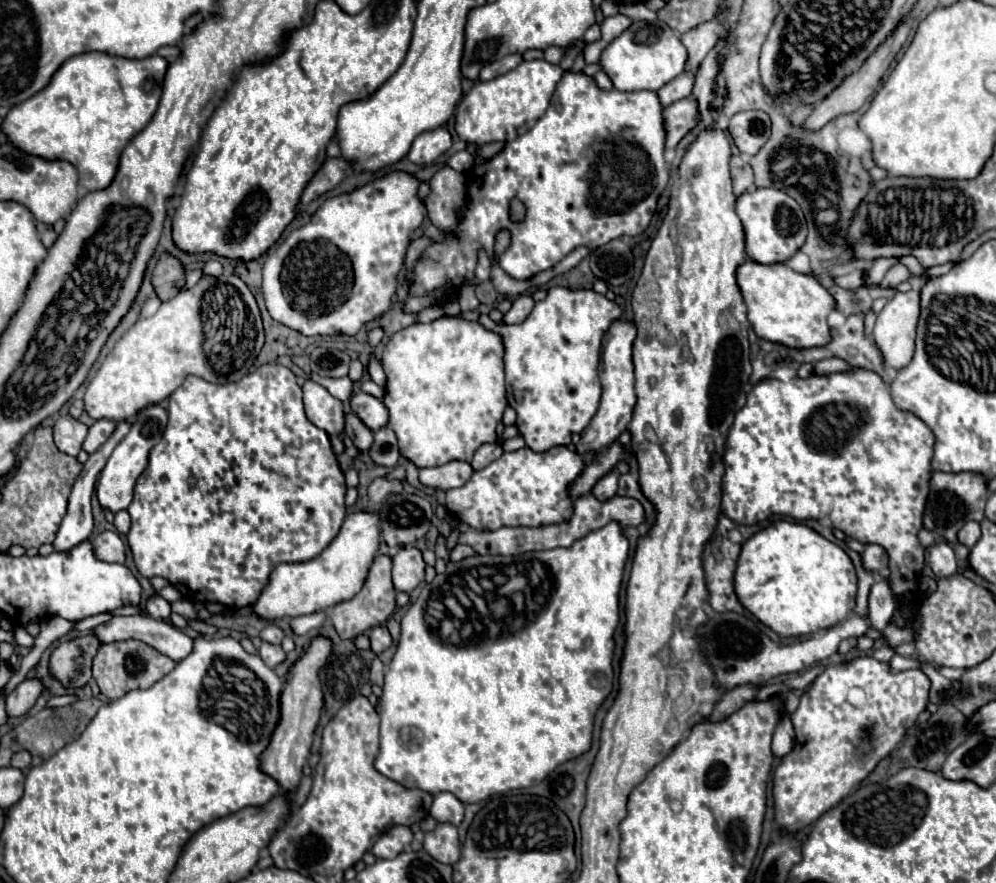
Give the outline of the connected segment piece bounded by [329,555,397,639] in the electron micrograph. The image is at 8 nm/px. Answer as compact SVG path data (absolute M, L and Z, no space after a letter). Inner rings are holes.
M377 555L373 559L373 565L369 569L369 575L365 579L363 589L349 601L343 601L329 611L329 617L333 621L333 627L343 639L355 639L367 629L373 629L387 621L387 617L395 611L395 587L391 583L391 559L387 555Z

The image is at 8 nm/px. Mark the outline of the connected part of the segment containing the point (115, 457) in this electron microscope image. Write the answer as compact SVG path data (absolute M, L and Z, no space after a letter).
M151 405L151 407L143 409L137 415L135 423L131 425L129 435L113 449L113 453L111 453L105 469L99 475L99 483L95 487L95 493L97 493L97 499L99 499L99 503L101 503L103 509L107 509L111 513L119 513L119 511L123 511L123 509L129 507L129 503L133 499L135 481L143 473L143 469L147 467L149 451L161 441L161 435L165 433L165 425L167 425L167 411L161 409L159 405Z

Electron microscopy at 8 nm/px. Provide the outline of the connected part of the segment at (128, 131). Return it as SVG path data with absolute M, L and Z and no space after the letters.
M81 53L67 59L49 85L15 105L3 119L3 133L13 147L45 161L67 161L79 171L79 183L87 191L105 189L117 171L123 147L151 121L161 99L167 59L123 59L107 53Z

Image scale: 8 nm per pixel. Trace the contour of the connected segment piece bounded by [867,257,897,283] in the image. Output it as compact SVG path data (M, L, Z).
M893 257L893 259L875 259L875 263L873 263L873 267L871 267L871 271L869 271L869 277L867 277L867 283L879 283L883 277L885 277L885 273L887 273L887 269L889 267L893 267L897 263L897 259Z

